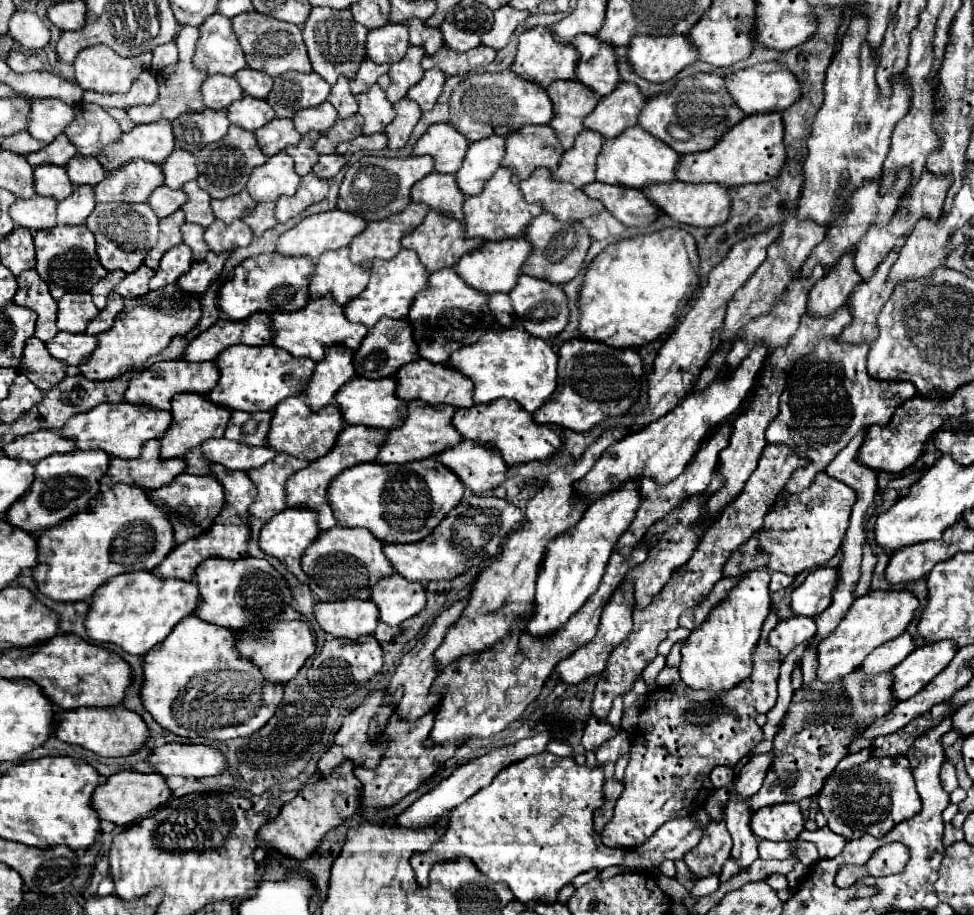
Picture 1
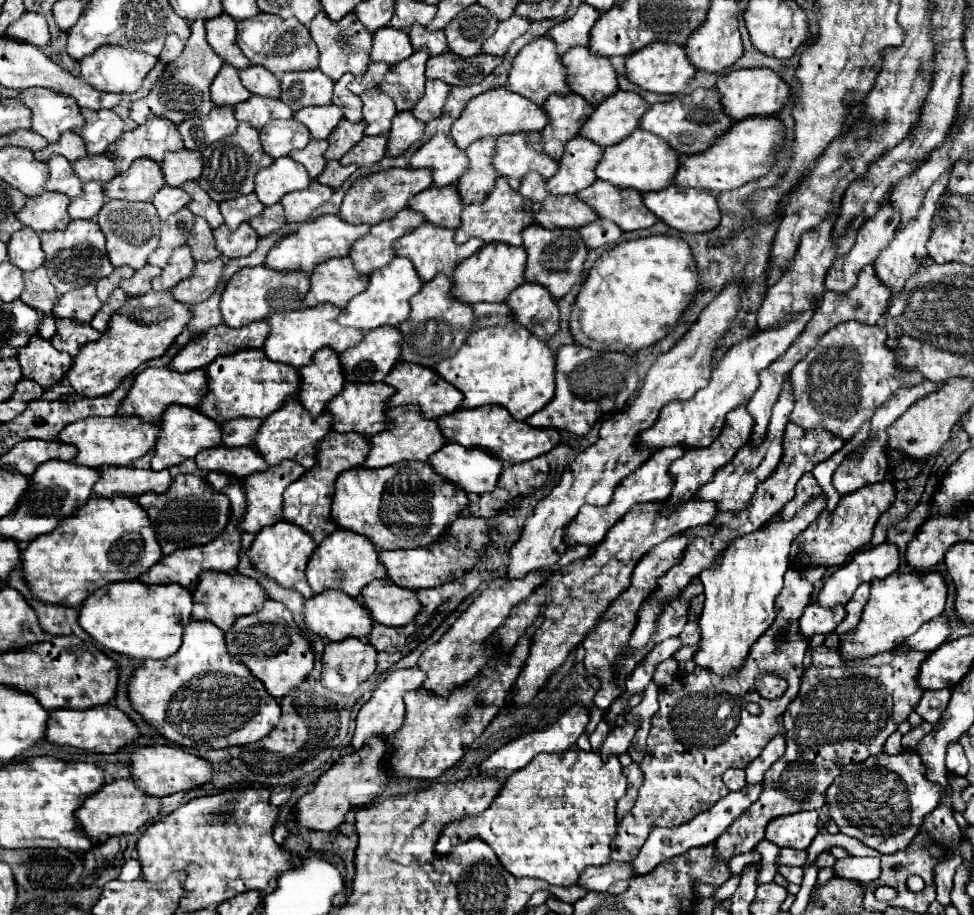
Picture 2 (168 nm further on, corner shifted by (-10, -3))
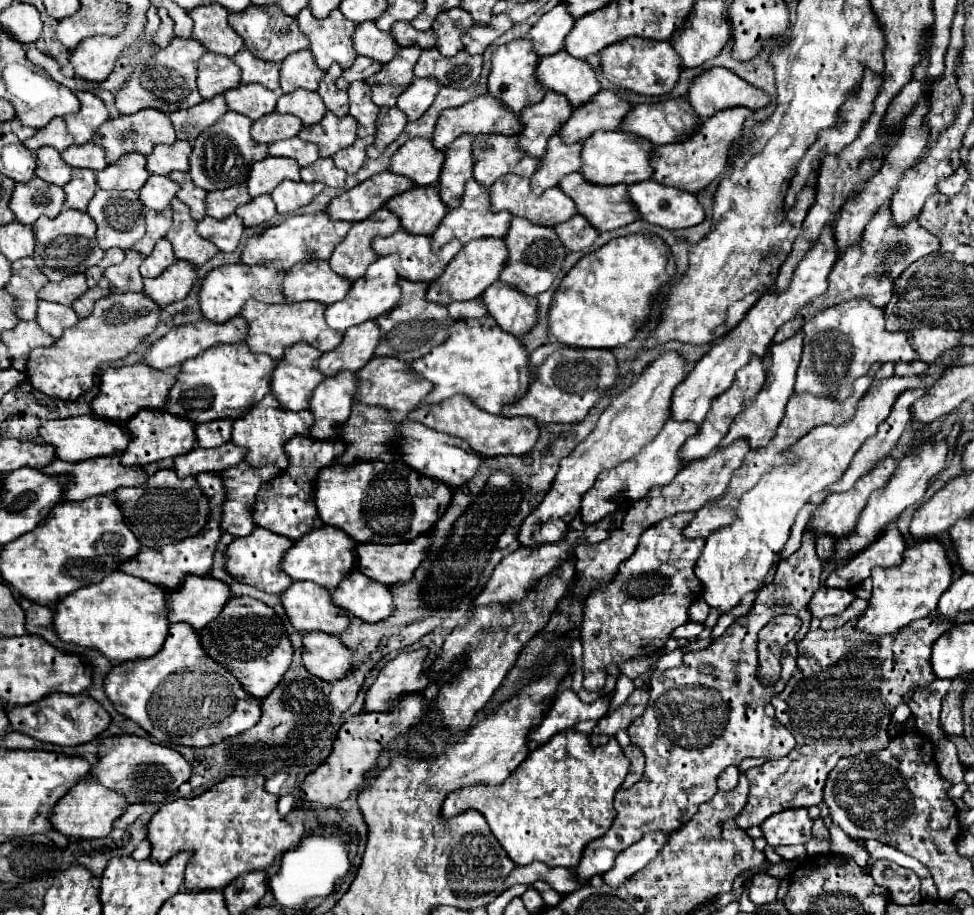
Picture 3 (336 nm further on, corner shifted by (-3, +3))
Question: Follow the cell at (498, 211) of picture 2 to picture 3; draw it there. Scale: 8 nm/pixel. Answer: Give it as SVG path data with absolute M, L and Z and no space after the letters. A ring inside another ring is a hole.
M473 178L465 184L465 192L463 192L463 200L459 208L449 210L449 214L445 214L443 222L439 224L439 228L435 230L435 234L431 236L431 246L433 252L437 252L441 246L445 246L449 240L457 238L463 244L475 240L475 238L503 238L509 230L509 222L511 222L511 214L509 212L491 212L489 210L489 190L479 186L479 182L475 182Z

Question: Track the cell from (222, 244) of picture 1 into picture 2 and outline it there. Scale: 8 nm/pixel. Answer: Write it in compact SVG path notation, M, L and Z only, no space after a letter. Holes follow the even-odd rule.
M242 222L234 232L222 224L220 228L214 230L214 238L216 238L216 248L220 250L220 254L228 258L248 256L258 242L258 236L248 222Z

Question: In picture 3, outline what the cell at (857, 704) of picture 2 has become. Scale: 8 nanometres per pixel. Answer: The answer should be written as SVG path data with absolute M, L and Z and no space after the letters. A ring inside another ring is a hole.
M927 616L919 622L911 622L911 626L905 626L895 636L885 634L883 638L871 638L871 634L857 632L855 618L851 618L851 622L847 622L847 626L839 630L809 630L807 636L799 642L797 672L793 672L785 690L775 694L771 700L777 712L777 720L795 734L797 748L781 760L769 760L763 766L749 768L745 772L749 780L749 800L743 812L737 816L739 828L747 830L749 826L759 826L771 814L777 814L787 808L809 808L813 804L823 802L823 786L827 774L843 756L855 756L859 752L877 752L887 748L887 726L891 722L895 706L911 700L917 686L923 688L935 680L935 674L931 674L931 648L935 640L951 626L955 624L935 622L935 618Z

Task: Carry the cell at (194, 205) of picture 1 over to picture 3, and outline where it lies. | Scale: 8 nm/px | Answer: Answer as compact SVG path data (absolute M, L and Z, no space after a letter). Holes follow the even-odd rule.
M183 174L181 180L179 180L179 186L181 190L177 192L177 198L189 206L191 210L191 216L199 222L207 212L205 212L205 196L207 192L205 190L199 190L199 186L195 186L191 182L191 176L189 174Z

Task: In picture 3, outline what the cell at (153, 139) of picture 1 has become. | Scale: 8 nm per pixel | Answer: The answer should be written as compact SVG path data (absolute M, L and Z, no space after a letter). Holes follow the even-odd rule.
M145 108L139 110L135 114L129 116L119 116L113 120L107 120L97 132L93 142L95 144L103 144L105 152L107 152L107 164L115 164L119 156L123 156L125 152L139 152L143 156L149 156L153 146L157 144L173 144L177 140L175 130L171 126L171 120L167 114L163 114L161 110L153 110L153 108Z

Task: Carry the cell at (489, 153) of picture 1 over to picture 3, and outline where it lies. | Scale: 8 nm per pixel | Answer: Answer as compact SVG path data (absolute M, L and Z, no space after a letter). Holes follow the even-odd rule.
M463 134L451 142L445 152L445 164L439 178L439 196L447 208L457 208L461 202L463 186L473 176L471 170L471 134Z

